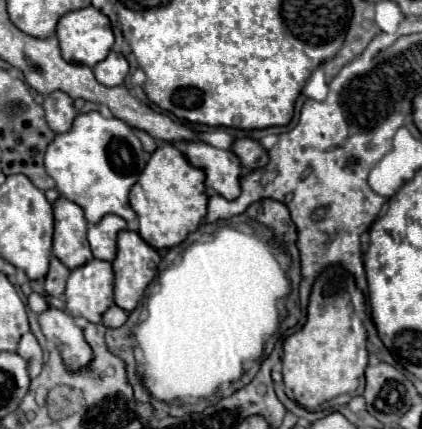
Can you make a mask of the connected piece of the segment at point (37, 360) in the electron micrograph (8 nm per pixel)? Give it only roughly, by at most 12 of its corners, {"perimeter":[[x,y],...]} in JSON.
{"perimeter":[[31,331],[21,337],[17,353],[31,377],[43,367],[41,347]]}

